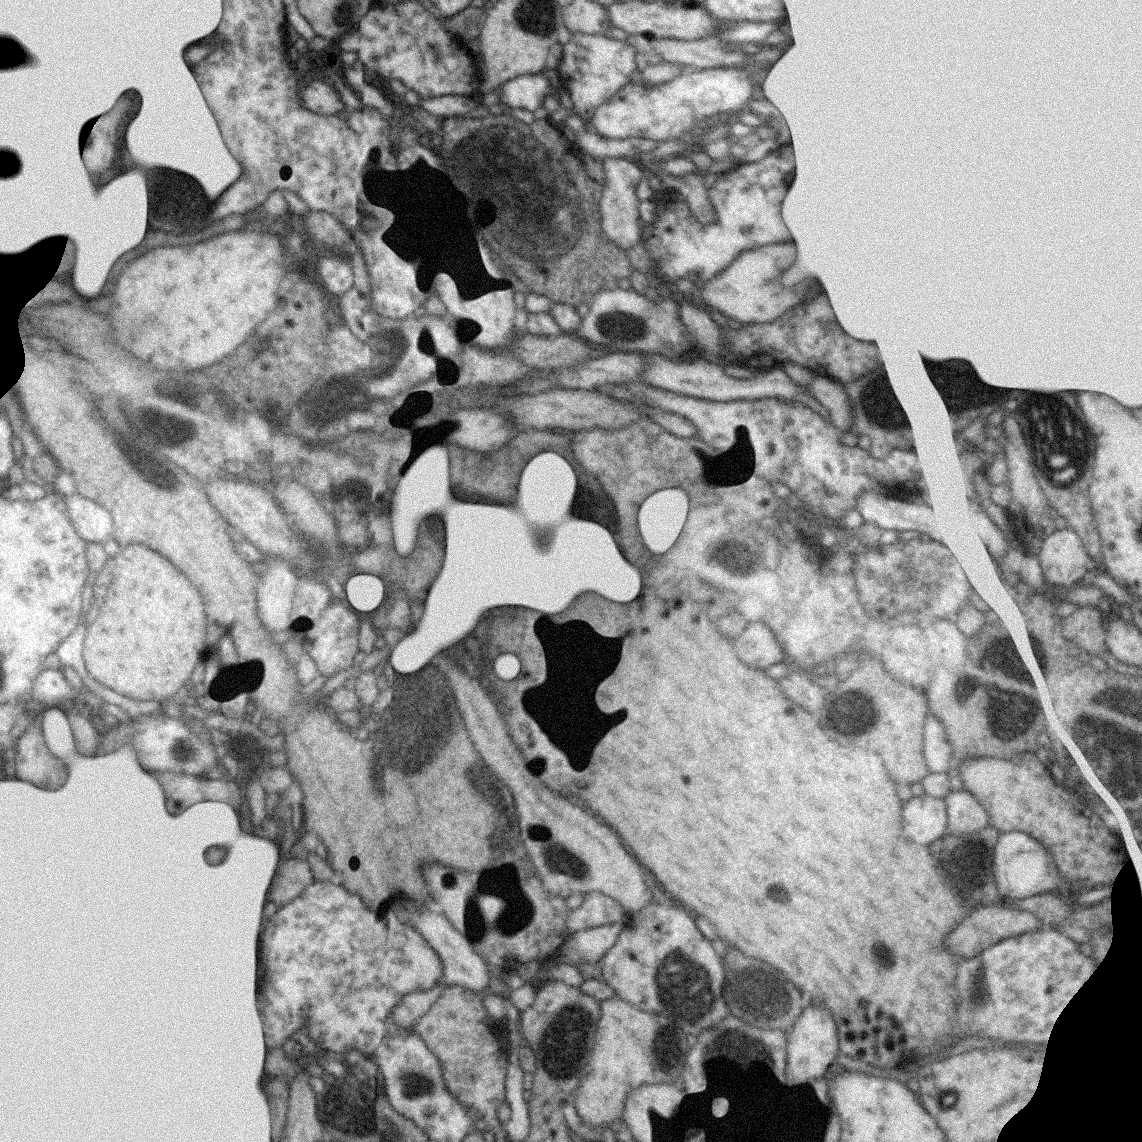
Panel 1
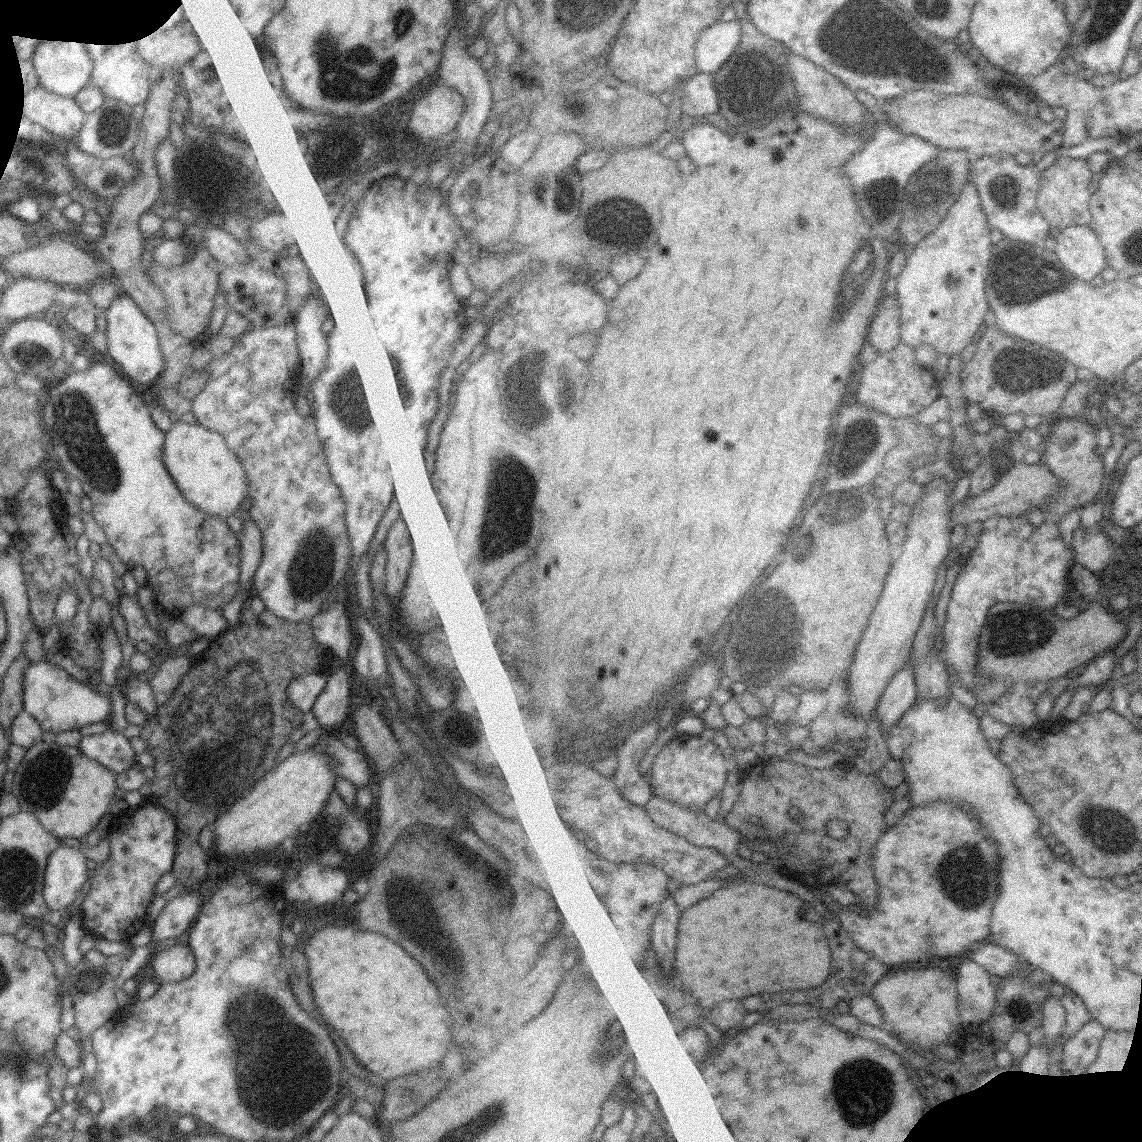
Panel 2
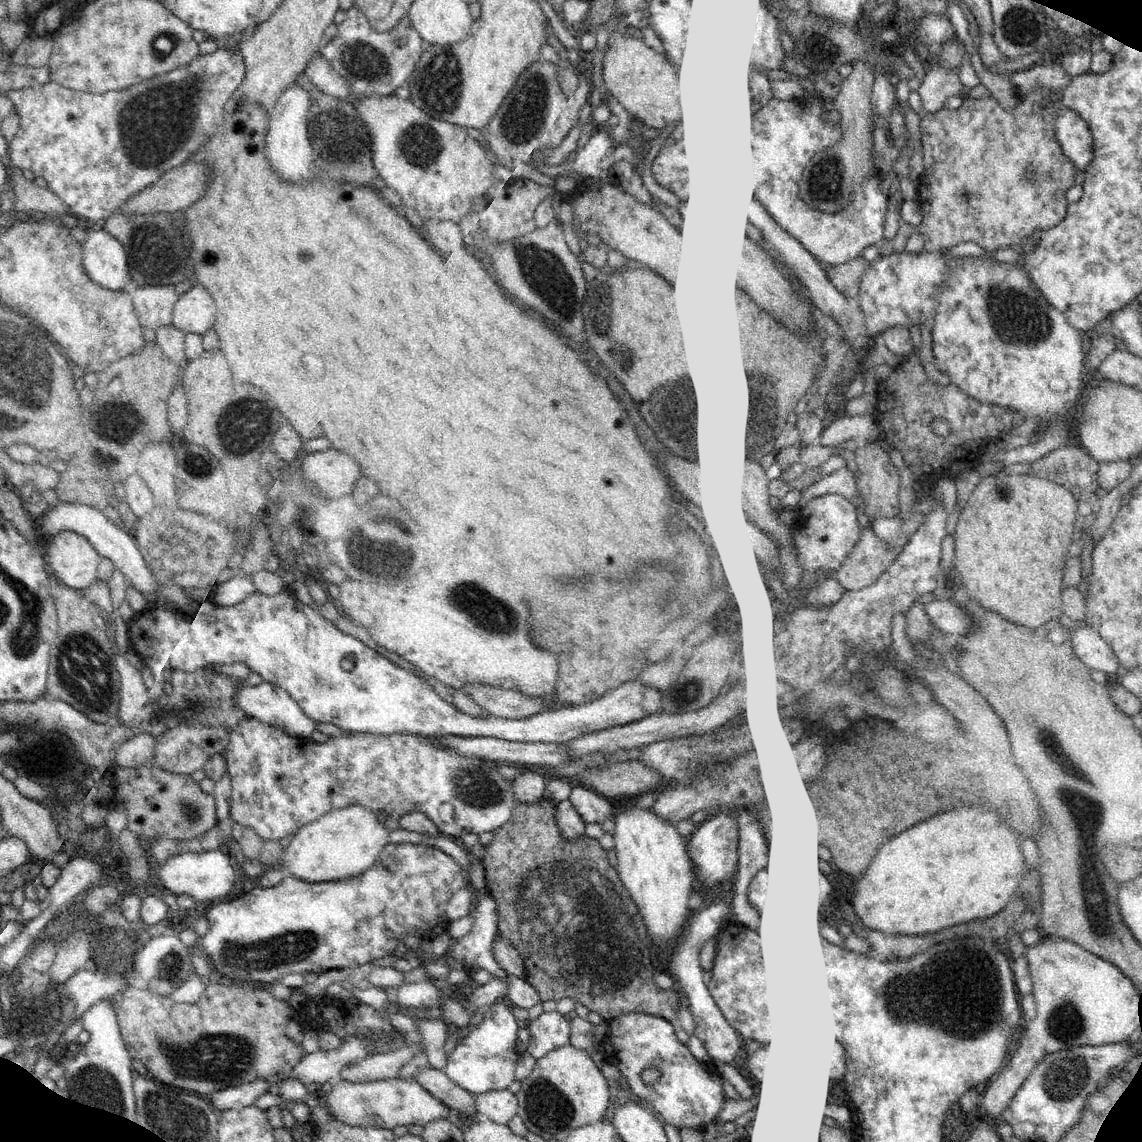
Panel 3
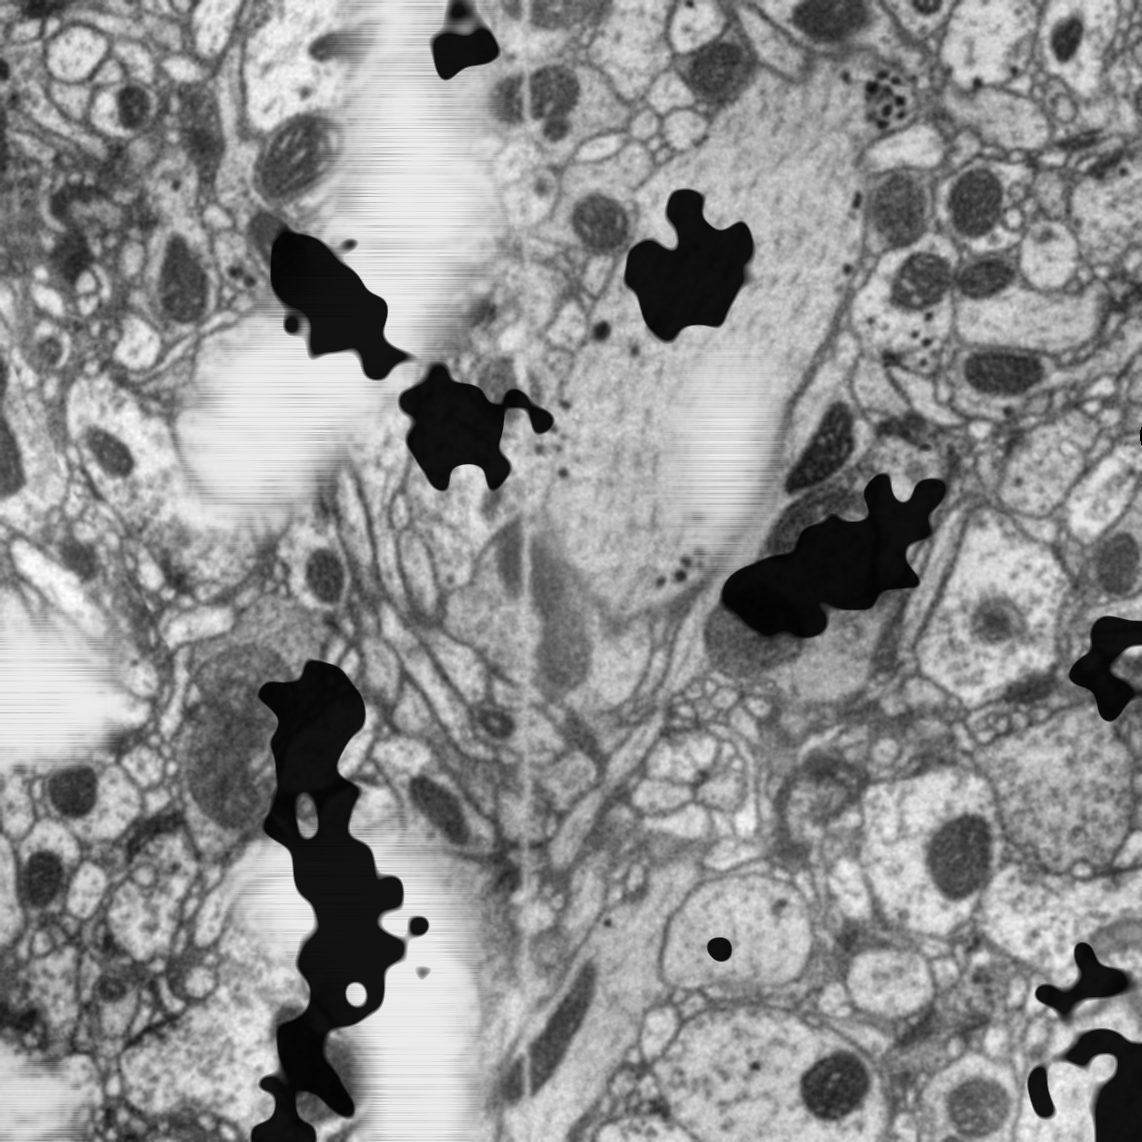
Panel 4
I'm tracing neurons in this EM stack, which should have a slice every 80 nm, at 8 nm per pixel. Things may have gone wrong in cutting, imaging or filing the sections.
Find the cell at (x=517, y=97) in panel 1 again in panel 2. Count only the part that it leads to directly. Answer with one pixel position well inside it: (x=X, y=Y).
(x=111, y=749)

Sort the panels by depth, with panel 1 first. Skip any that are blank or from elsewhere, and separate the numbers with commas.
1, 4, 3, 2

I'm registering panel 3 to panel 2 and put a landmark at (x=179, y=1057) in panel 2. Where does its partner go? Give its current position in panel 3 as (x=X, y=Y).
(x=907, y=1091)

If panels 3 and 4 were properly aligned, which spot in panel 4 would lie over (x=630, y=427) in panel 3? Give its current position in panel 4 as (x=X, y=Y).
(x=716, y=576)

